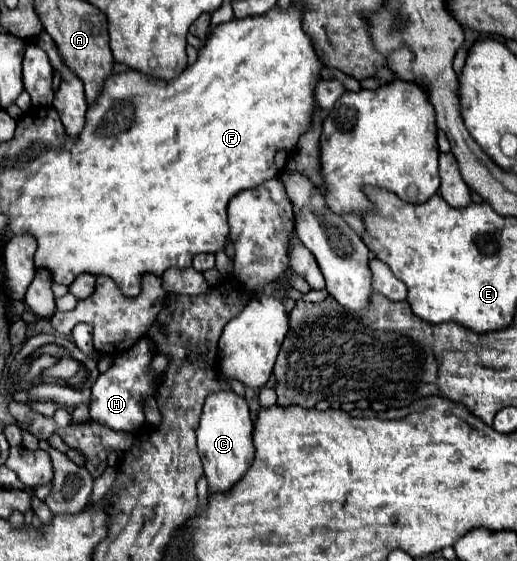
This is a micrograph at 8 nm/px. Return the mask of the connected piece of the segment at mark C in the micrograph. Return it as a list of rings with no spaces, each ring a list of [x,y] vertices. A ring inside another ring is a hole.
[[[233,391],[209,395],[197,427],[197,451],[205,469],[209,493],[225,493],[249,469],[255,457],[253,447],[253,421],[247,401]]]

